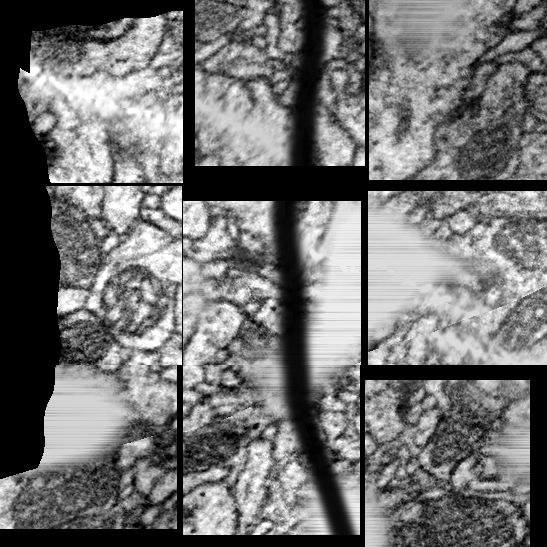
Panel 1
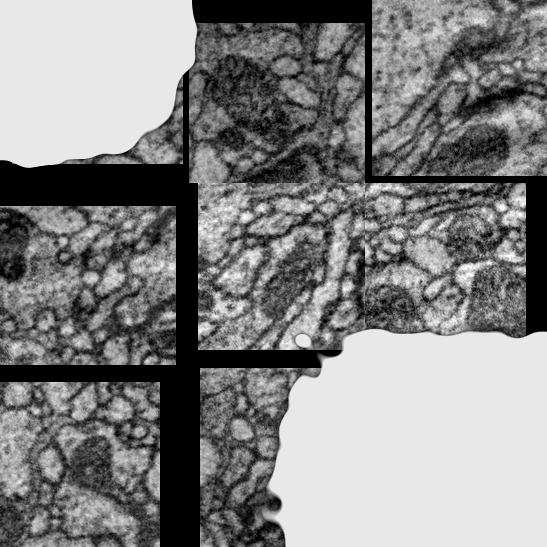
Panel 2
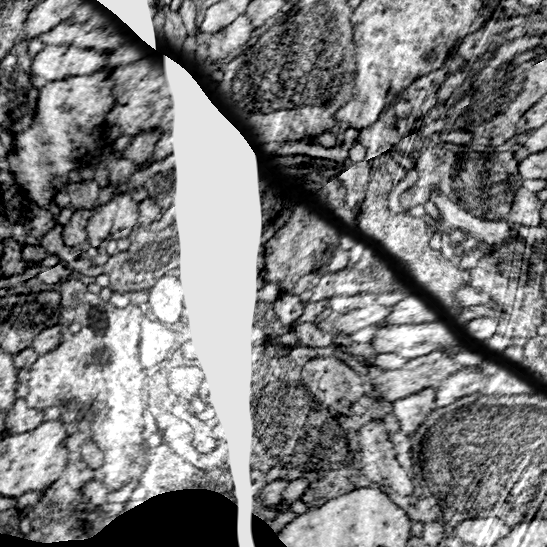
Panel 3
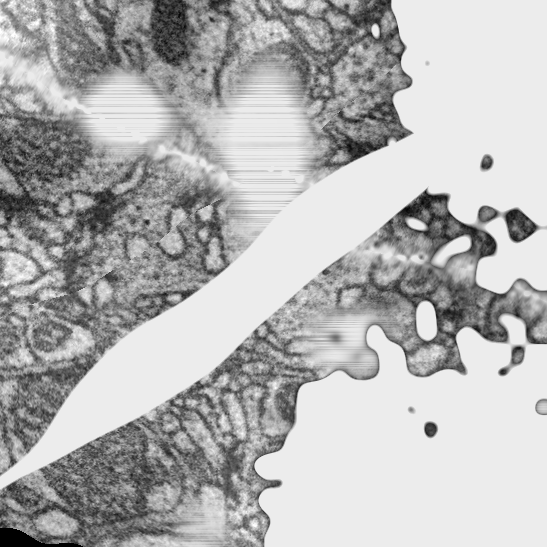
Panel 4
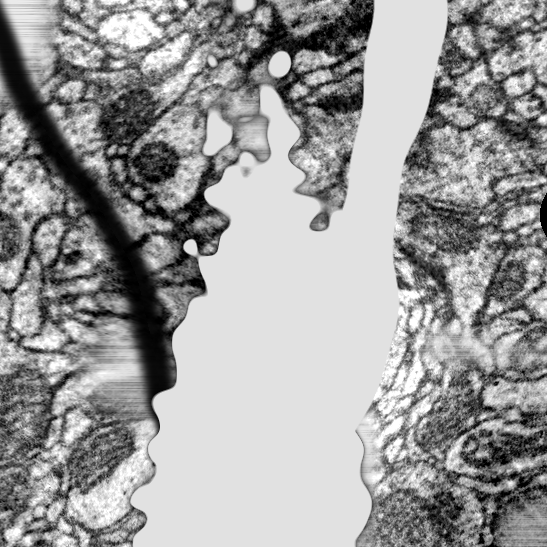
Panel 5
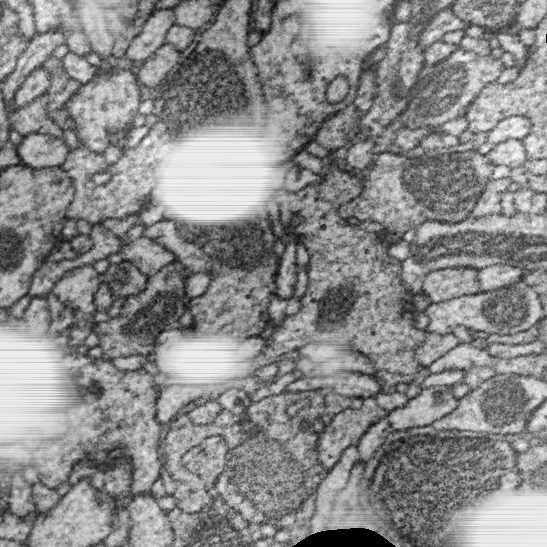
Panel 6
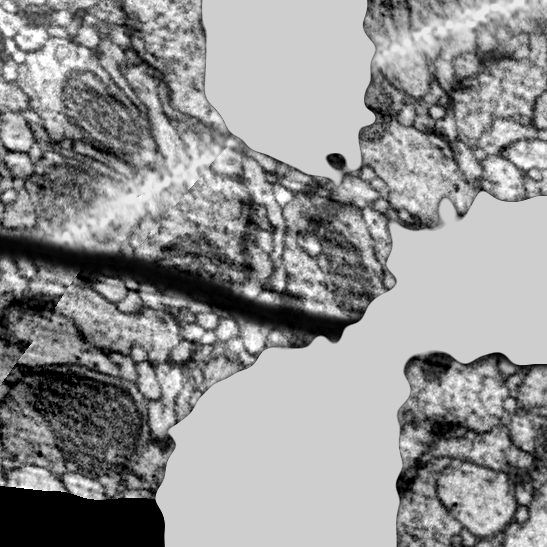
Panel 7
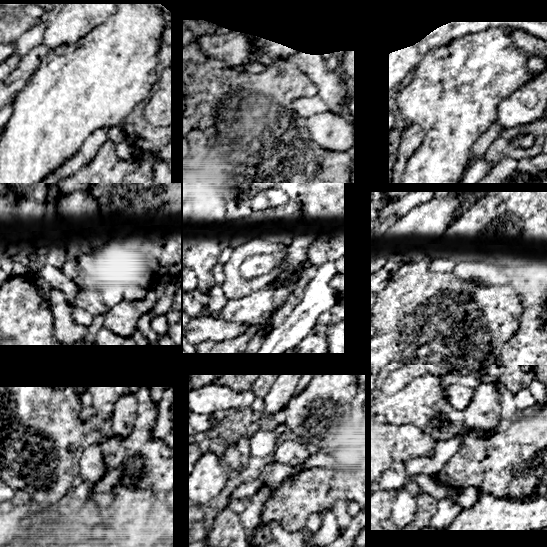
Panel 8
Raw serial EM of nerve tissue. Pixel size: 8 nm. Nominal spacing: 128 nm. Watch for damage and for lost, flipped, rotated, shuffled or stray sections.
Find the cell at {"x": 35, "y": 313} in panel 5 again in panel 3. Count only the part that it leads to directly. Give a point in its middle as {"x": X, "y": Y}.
{"x": 74, "y": 233}

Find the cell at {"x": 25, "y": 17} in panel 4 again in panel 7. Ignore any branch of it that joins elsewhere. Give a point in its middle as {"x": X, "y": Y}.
{"x": 87, "y": 36}

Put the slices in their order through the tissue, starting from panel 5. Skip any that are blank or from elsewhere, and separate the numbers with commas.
5, 1, 4, 6, 3, 7, 2, 8

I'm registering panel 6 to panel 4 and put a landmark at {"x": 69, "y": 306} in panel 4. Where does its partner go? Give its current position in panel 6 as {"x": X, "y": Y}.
{"x": 433, "y": 370}

